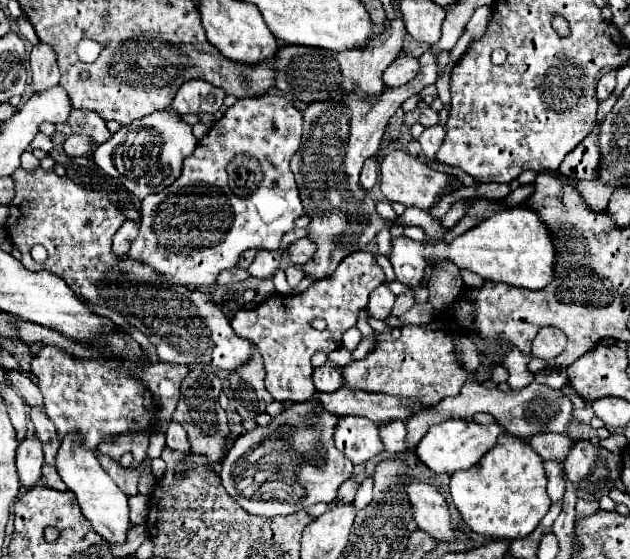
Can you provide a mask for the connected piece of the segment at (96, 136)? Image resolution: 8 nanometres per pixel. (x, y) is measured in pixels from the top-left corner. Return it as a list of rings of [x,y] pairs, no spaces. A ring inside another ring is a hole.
[[[73,110],[67,124],[71,126],[73,134],[91,138],[93,146],[103,144],[111,136],[111,132],[105,126],[105,120],[101,120],[101,116],[97,116],[95,112],[77,112],[77,110]]]

